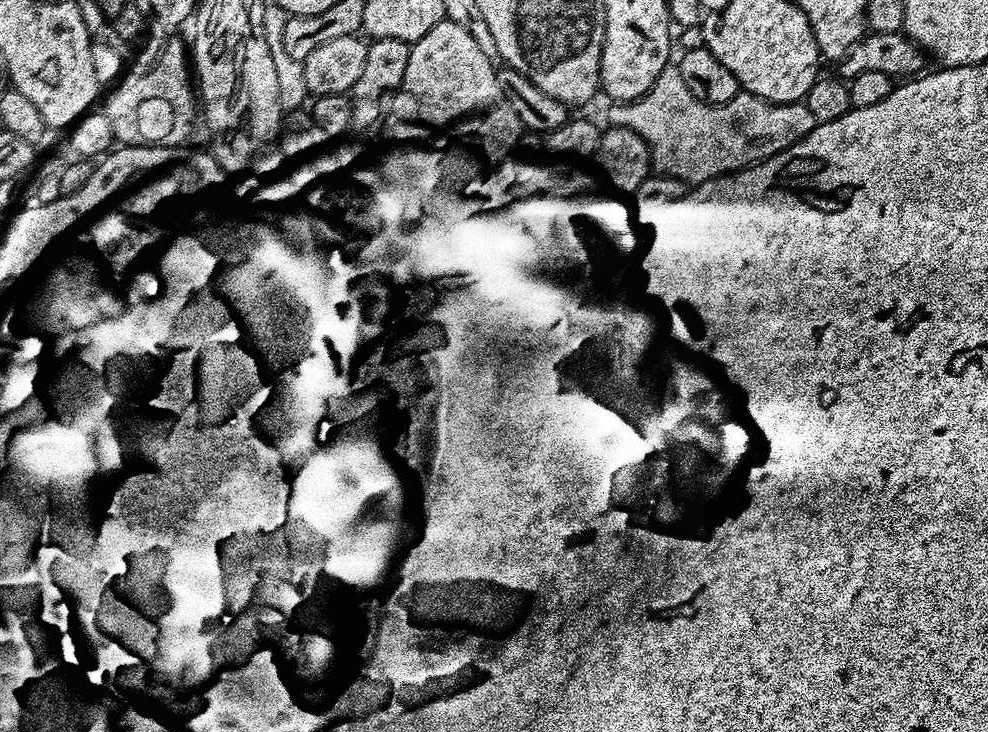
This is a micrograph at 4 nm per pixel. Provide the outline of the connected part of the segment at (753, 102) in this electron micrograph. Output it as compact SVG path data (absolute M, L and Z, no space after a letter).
M678 70L669 71L651 96L637 103L635 108L635 121L647 128L656 140L659 163L665 169L673 168L693 178L713 176L727 168L741 168L743 164L755 164L774 150L814 134L814 130L818 130L822 122L818 114L810 110L807 99L804 98L773 98L764 96L761 92L741 90L723 104L707 100L702 98L702 94L698 94L698 90L694 90L694 86L690 86L690 82L686 82L686 74Z

